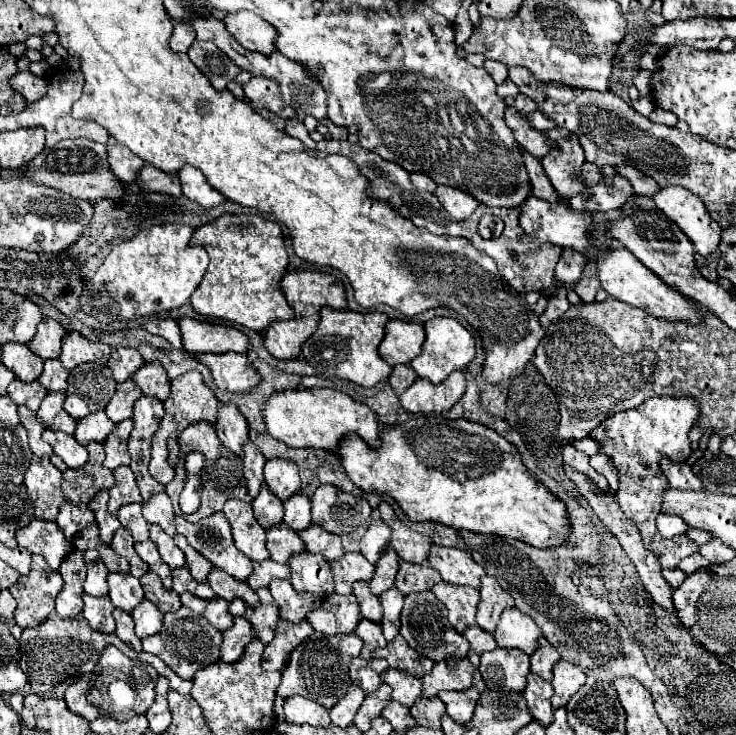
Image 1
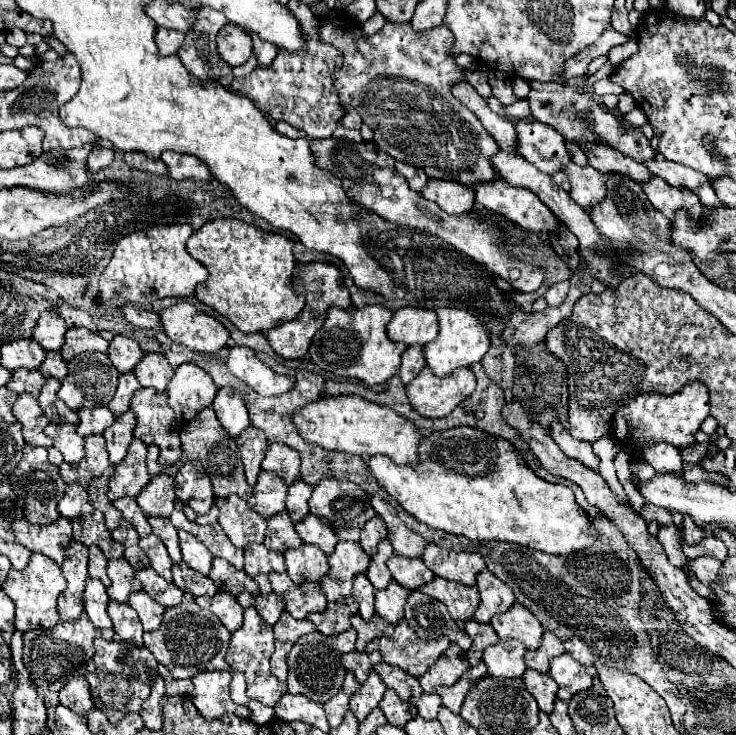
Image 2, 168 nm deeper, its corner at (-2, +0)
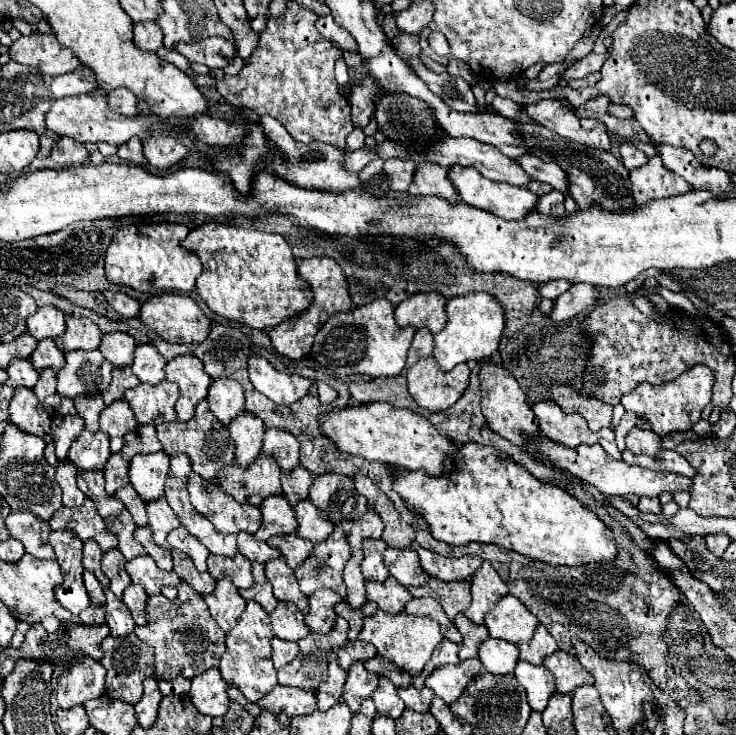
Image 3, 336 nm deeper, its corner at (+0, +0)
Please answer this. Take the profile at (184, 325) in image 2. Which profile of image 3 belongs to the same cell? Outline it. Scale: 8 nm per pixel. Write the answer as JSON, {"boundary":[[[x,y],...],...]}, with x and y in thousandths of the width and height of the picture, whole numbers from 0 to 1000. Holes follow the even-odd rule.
{"boundary":[[[226,399],[201,407],[190,434],[228,467],[274,467],[285,453],[285,434],[253,401]]]}

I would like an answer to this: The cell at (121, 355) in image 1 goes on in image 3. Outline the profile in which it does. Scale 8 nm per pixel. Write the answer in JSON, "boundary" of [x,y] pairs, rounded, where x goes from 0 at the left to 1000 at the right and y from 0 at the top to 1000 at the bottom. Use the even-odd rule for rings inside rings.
{"boundary":[[[147,453],[136,467],[136,480],[158,499],[179,497],[185,467],[174,453]]]}

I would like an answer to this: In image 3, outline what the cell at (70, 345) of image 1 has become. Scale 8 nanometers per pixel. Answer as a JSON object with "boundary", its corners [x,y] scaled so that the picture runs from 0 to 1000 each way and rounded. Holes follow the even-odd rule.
{"boundary":[[[90,431],[90,453],[76,464],[76,469],[87,480],[101,475],[125,478],[133,475],[136,464],[139,464],[139,453],[122,434]]]}

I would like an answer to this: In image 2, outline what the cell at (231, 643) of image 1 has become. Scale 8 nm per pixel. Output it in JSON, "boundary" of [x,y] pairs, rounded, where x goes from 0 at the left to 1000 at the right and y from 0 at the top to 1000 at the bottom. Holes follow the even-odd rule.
{"boundary":[[[337,826],[332,831],[332,850],[315,861],[313,883],[307,888],[307,899],[318,913],[329,913],[334,918],[334,932],[337,932],[337,948],[356,954],[364,962],[372,962],[380,946],[389,940],[389,929],[378,927],[370,913],[367,913],[367,891],[372,888],[372,861],[370,853],[359,848],[359,842],[348,834],[348,829]]]}

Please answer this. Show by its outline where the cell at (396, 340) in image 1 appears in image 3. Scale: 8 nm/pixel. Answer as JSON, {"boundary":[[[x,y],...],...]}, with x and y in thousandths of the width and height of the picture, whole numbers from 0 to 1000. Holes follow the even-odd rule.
{"boundary":[[[565,399],[538,418],[538,439],[549,445],[560,442],[565,448],[579,445],[587,456],[592,456],[606,439],[603,415],[606,407],[595,399]]]}

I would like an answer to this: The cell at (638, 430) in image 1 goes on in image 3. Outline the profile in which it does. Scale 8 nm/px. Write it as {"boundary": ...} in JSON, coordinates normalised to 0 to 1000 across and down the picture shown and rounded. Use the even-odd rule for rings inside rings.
{"boundary":[[[943,497],[927,513],[916,516],[905,524],[867,524],[859,535],[845,540],[845,551],[851,559],[864,562],[867,567],[883,573],[886,586],[894,586],[897,595],[916,586],[938,586],[943,576],[951,573],[954,556],[965,548],[970,507],[959,497]]]}

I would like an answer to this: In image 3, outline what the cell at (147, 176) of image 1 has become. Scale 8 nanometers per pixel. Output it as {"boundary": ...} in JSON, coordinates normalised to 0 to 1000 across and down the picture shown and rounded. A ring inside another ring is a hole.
{"boundary":[[[179,186],[171,197],[163,197],[160,200],[160,214],[171,222],[201,227],[201,219],[196,214],[196,200],[193,200],[193,192],[188,186]]]}

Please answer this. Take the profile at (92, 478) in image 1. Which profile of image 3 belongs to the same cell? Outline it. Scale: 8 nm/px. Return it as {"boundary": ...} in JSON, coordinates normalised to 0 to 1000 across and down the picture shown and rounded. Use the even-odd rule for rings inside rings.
{"boundary":[[[114,584],[106,600],[101,600],[101,605],[95,608],[92,619],[95,619],[95,630],[101,630],[111,641],[141,638],[149,622],[149,605],[144,589],[139,586],[122,589]]]}

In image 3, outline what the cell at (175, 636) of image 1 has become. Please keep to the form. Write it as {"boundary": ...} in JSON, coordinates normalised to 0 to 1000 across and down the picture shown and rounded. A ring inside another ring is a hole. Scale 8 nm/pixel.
{"boundary":[[[253,793],[242,796],[242,812],[236,818],[223,810],[201,815],[201,850],[188,853],[182,861],[209,883],[212,891],[212,921],[236,924],[242,918],[261,924],[264,918],[299,905],[299,894],[307,883],[307,861],[285,839],[277,815],[258,804]]]}

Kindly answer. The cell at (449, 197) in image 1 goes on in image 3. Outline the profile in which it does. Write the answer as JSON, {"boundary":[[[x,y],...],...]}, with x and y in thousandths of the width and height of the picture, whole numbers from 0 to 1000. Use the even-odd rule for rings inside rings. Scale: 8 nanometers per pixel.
{"boundary":[[[573,222],[563,235],[563,249],[554,257],[557,265],[590,265],[603,268],[611,276],[622,276],[625,265],[617,260],[614,246],[609,244],[609,230],[601,230],[592,222]]]}

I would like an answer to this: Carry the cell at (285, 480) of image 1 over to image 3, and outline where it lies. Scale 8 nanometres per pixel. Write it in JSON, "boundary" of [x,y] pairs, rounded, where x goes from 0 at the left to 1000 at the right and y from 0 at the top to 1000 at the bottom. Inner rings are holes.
{"boundary":[[[361,584],[356,616],[372,622],[383,644],[394,644],[399,635],[405,635],[405,614],[408,603],[399,592],[383,584]]]}

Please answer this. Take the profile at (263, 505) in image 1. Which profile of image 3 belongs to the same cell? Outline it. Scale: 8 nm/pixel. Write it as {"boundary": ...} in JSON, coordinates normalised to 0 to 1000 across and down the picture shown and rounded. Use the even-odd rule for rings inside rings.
{"boundary":[[[351,619],[351,624],[340,633],[340,638],[329,641],[321,630],[310,633],[299,644],[307,668],[329,684],[353,690],[359,679],[370,673],[383,673],[380,665],[380,638],[370,622]]]}

